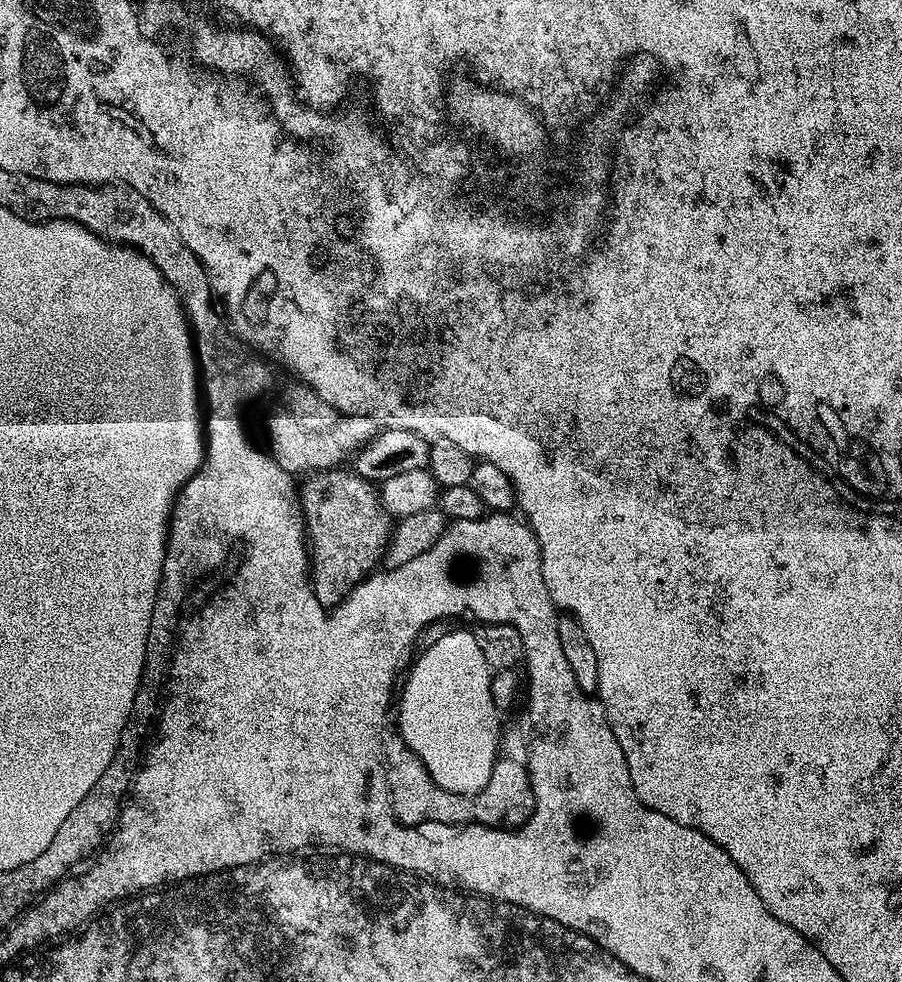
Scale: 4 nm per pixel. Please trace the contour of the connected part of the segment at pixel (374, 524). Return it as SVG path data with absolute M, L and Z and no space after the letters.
M344 471L313 472L303 477L304 484L302 480L298 488L300 510L307 519L314 555L320 560L315 571L316 592L324 604L340 600L344 588L360 587L381 563L390 535L390 520L380 506L373 481L363 480L355 471Z

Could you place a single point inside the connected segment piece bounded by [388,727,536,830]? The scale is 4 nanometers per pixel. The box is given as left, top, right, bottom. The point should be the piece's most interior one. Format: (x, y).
(506, 802)

